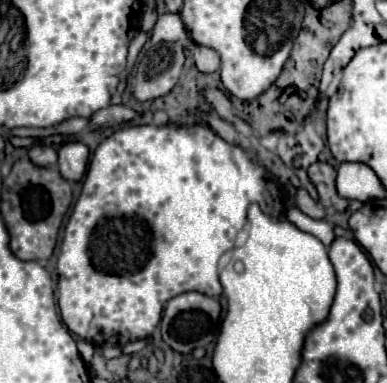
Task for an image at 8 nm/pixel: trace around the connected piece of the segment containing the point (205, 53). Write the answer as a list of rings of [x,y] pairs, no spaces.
[[[196,46],[194,52],[194,62],[196,62],[196,68],[200,72],[216,72],[220,68],[220,54],[212,48],[206,48],[206,46]]]

